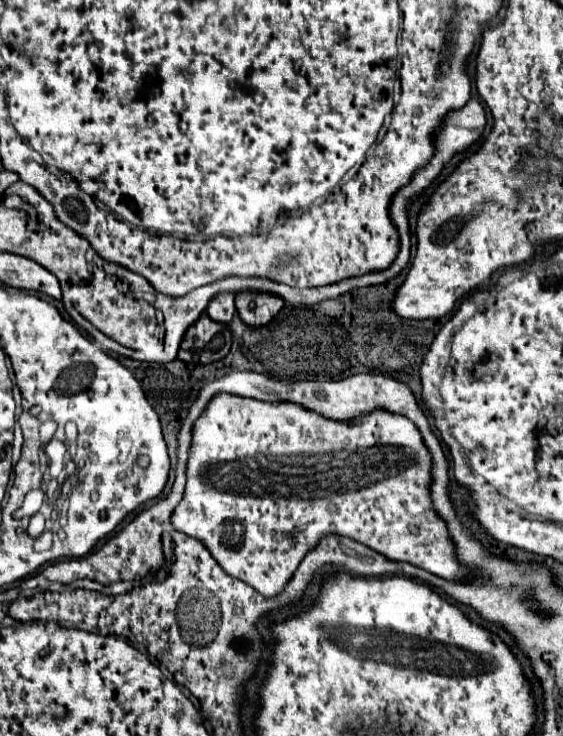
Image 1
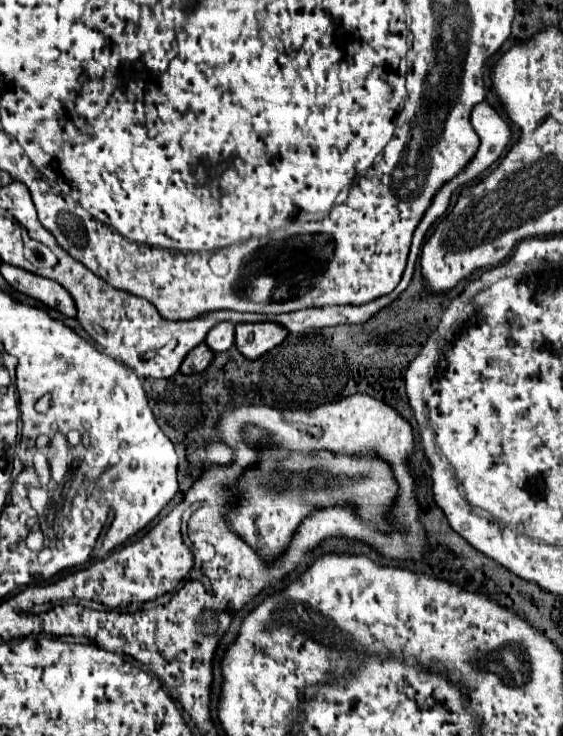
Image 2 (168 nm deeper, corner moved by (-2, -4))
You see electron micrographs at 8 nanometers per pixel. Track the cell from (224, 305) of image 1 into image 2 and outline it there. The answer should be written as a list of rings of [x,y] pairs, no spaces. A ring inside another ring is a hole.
[[[219,322],[219,326],[213,326],[209,330],[205,342],[213,352],[227,350],[235,342],[235,326],[231,326],[231,322]]]

